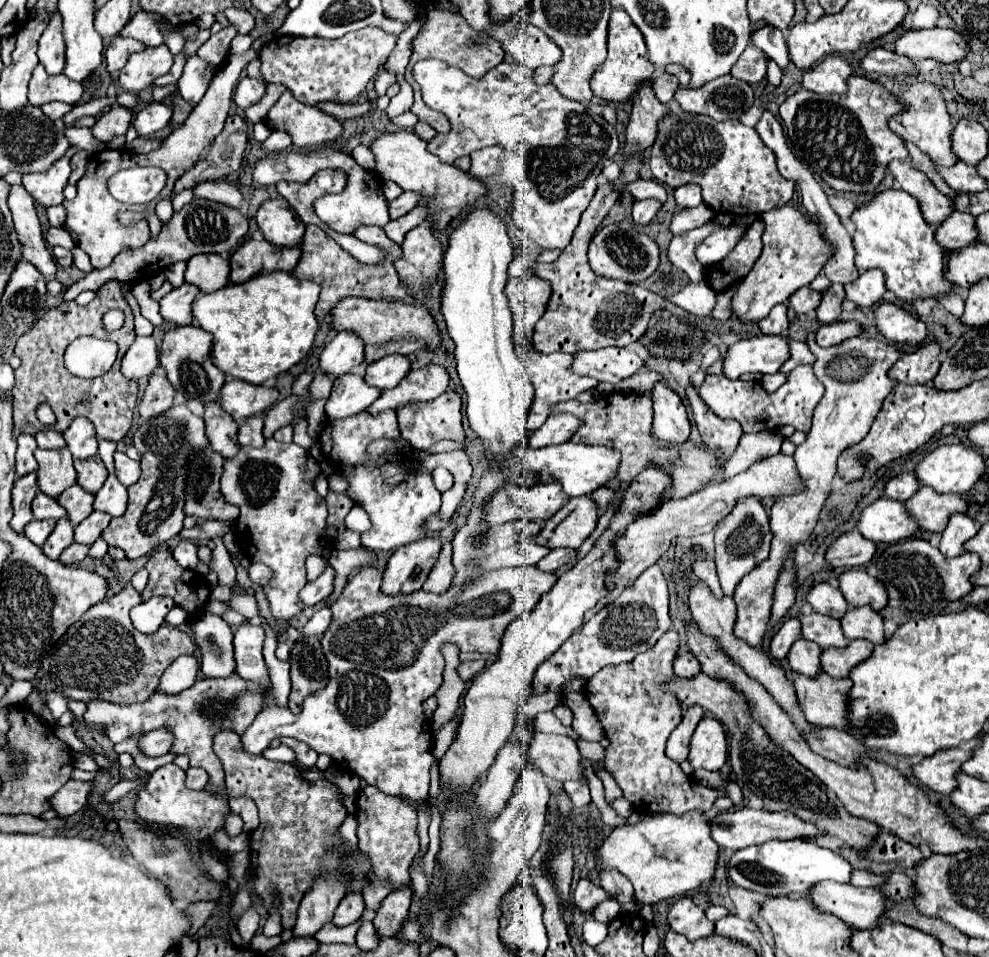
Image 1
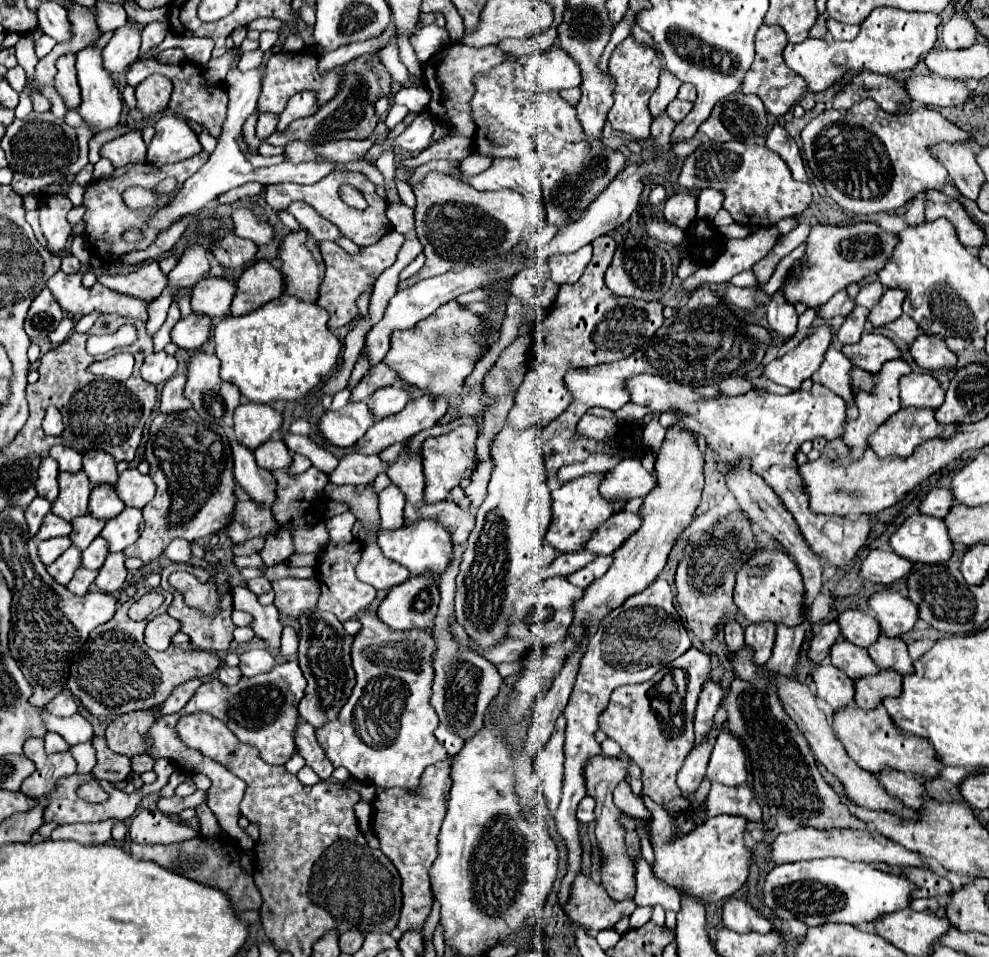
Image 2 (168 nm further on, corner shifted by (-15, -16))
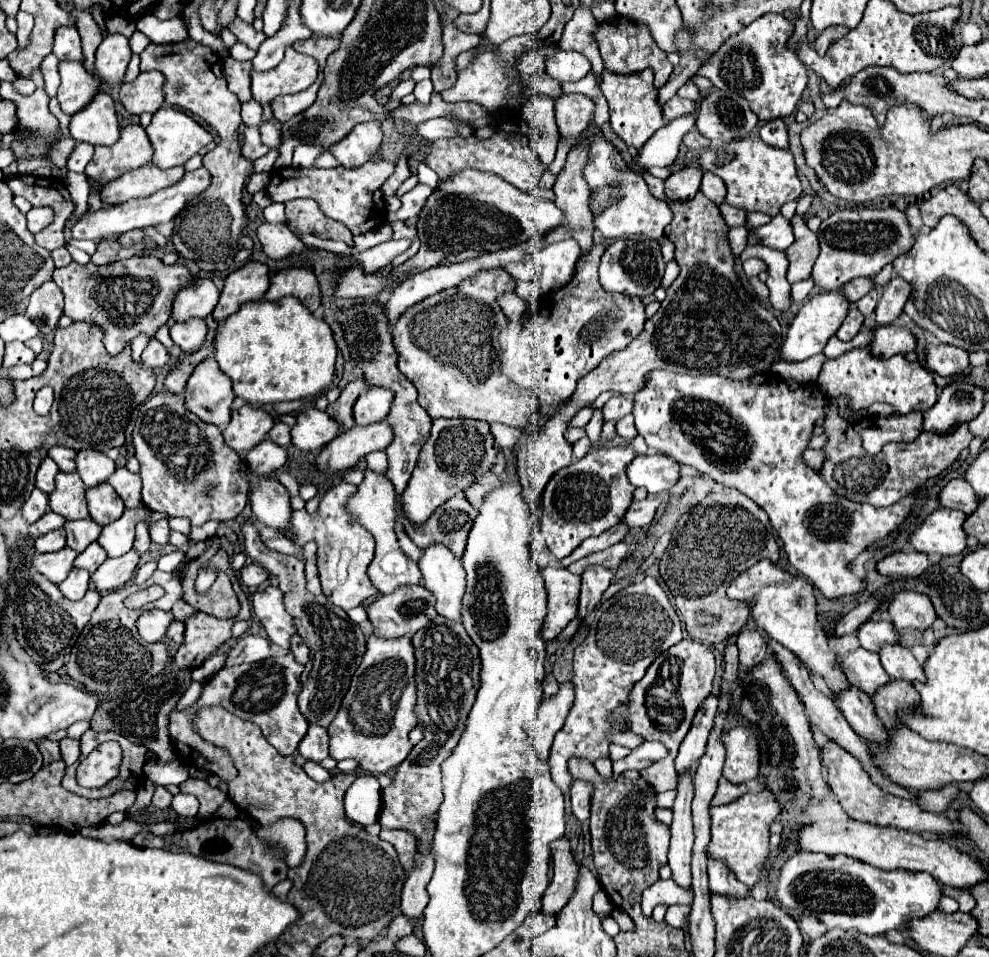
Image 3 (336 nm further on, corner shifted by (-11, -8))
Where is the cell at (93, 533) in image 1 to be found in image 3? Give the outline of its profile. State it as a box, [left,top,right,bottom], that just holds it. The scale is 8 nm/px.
[74,542,106,572]

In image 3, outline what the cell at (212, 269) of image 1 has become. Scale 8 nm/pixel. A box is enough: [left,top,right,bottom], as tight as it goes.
[172,278,220,322]

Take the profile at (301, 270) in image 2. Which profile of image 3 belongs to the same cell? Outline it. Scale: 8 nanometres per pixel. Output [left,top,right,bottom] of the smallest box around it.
[266,264,320,312]

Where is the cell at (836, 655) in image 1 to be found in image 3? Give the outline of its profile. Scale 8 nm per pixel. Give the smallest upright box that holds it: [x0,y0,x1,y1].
[872,680,918,728]

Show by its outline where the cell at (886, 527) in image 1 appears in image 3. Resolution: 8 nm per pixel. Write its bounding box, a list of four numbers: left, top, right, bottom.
[908,508,966,556]

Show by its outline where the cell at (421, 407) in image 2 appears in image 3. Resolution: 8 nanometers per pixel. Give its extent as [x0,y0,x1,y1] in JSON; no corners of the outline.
[316,422,392,476]

